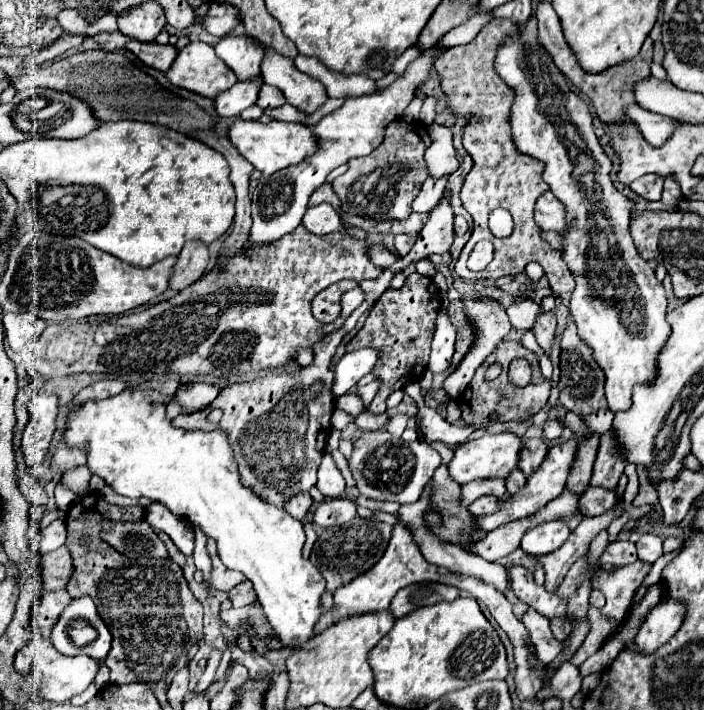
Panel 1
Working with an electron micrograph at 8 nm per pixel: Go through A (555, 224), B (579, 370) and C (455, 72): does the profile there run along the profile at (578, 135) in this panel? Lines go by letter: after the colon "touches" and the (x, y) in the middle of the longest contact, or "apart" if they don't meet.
A: touches (564, 209)
B: touches (592, 356)
C: touches (511, 109)

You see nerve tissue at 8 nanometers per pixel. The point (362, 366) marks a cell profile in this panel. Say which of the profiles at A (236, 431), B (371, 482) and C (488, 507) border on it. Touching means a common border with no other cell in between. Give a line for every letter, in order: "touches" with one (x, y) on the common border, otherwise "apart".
A: touches (332, 386)
B: apart
C: apart

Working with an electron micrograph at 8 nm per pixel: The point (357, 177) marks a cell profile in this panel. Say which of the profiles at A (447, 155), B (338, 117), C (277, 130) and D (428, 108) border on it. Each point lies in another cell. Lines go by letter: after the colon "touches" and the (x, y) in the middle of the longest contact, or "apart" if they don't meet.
A: touches (425, 151)
B: touches (376, 146)
C: apart
D: touches (423, 123)

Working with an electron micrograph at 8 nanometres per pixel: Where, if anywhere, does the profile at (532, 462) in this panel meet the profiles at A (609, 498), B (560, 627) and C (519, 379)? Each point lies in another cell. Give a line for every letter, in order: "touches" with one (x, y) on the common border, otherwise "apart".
A: apart
B: apart
C: apart

